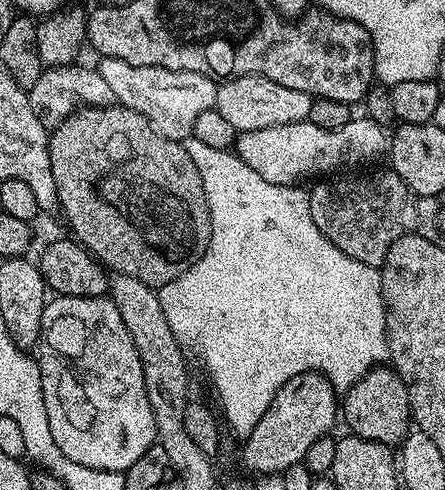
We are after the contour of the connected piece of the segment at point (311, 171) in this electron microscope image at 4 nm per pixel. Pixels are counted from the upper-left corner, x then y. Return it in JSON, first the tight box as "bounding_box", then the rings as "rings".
{"bounding_box":[233,115,389,185],"rings":[[[366,115],[356,116],[349,123],[334,127],[314,125],[308,119],[239,133],[233,149],[246,165],[261,175],[261,179],[278,185],[295,185],[302,177],[315,179],[320,175],[331,175],[342,165],[359,165],[370,157],[379,157],[382,153],[384,156],[389,149],[389,133]]]}

